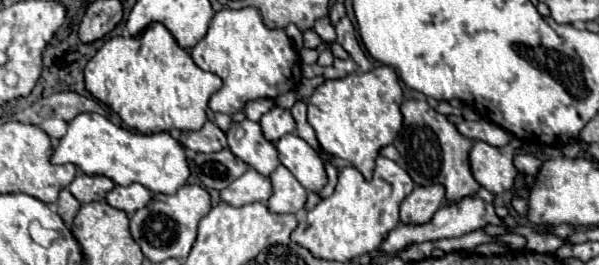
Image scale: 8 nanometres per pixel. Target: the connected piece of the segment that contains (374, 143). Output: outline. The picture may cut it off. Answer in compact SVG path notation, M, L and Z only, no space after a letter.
M377 66L371 72L349 74L349 76L341 78L341 80L325 80L313 92L313 96L307 100L307 104L309 104L307 120L313 126L315 136L317 136L323 150L331 152L337 158L349 160L369 180L371 174L373 174L375 158L377 158L379 150L383 146L391 144L395 140L397 132L401 130L401 122L403 122L403 116L401 116L401 110L399 110L401 102L403 102L403 92L401 92L399 78L397 78L395 70L389 68L389 66Z

